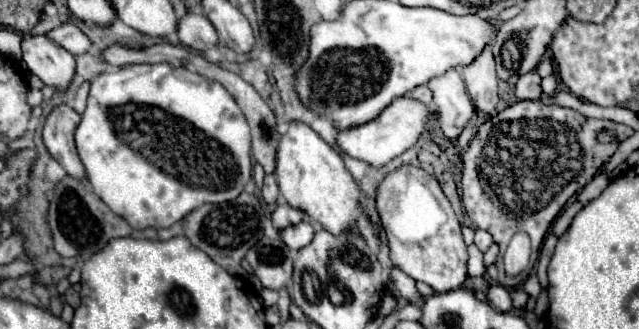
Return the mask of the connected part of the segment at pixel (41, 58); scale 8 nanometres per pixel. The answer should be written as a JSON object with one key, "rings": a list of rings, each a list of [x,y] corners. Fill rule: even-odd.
{"rings":[[[45,34],[23,36],[21,46],[23,62],[33,74],[37,74],[43,80],[43,84],[55,86],[57,90],[67,88],[75,70],[75,58],[71,52],[55,44]]]}

